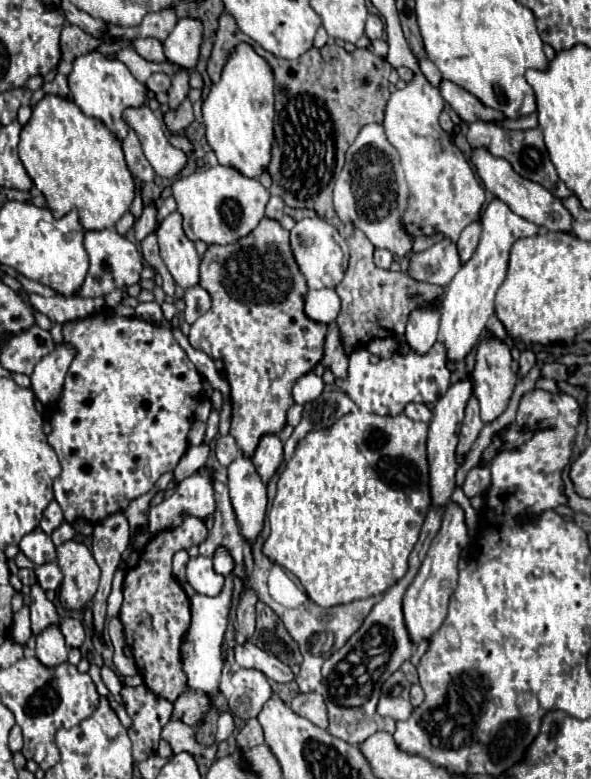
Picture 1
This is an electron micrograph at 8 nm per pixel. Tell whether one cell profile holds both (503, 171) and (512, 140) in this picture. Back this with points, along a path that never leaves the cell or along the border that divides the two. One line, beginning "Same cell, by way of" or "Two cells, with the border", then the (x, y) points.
Two cells, with the border (472, 148), (487, 147), (491, 154), (506, 158), (517, 174), (527, 178), (527, 180), (541, 184), (556, 199), (562, 201)

